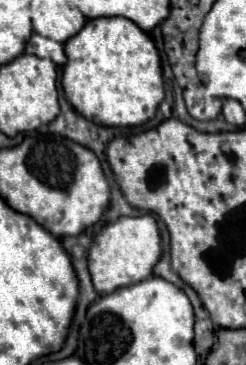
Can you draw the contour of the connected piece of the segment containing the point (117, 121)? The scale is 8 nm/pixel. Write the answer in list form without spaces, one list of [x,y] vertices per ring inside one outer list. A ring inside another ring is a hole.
[[[100,18],[88,20],[86,26],[72,36],[66,44],[68,62],[62,70],[62,88],[72,108],[86,120],[100,126],[140,126],[154,118],[160,102],[164,100],[164,80],[160,68],[160,56],[146,32],[140,32],[132,20],[124,18]]]

